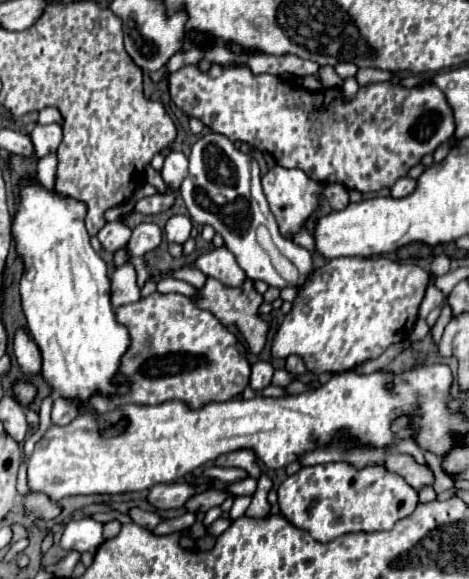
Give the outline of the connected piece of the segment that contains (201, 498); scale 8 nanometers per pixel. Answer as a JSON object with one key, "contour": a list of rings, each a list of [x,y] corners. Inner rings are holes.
{"contour":[[[203,491],[203,493],[197,493],[197,495],[189,497],[187,503],[185,503],[185,509],[191,511],[191,513],[205,513],[205,511],[209,511],[215,505],[221,505],[227,497],[231,497],[231,493]]]}

